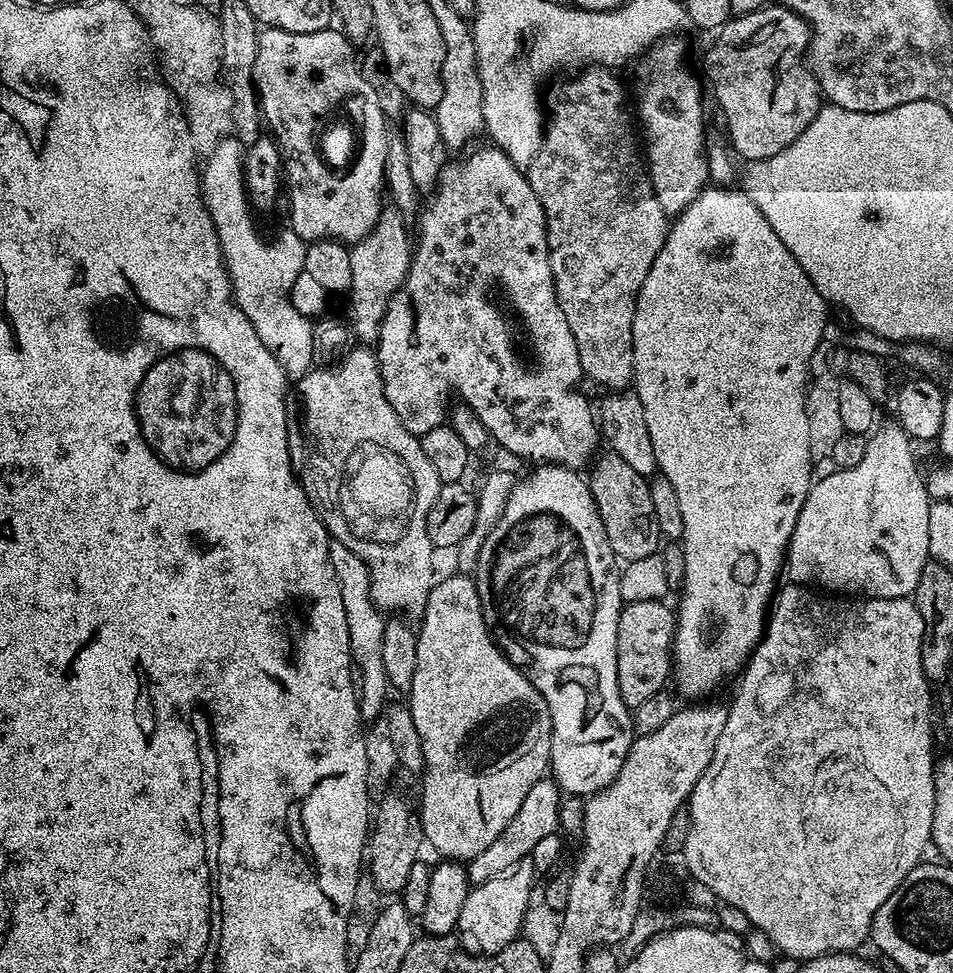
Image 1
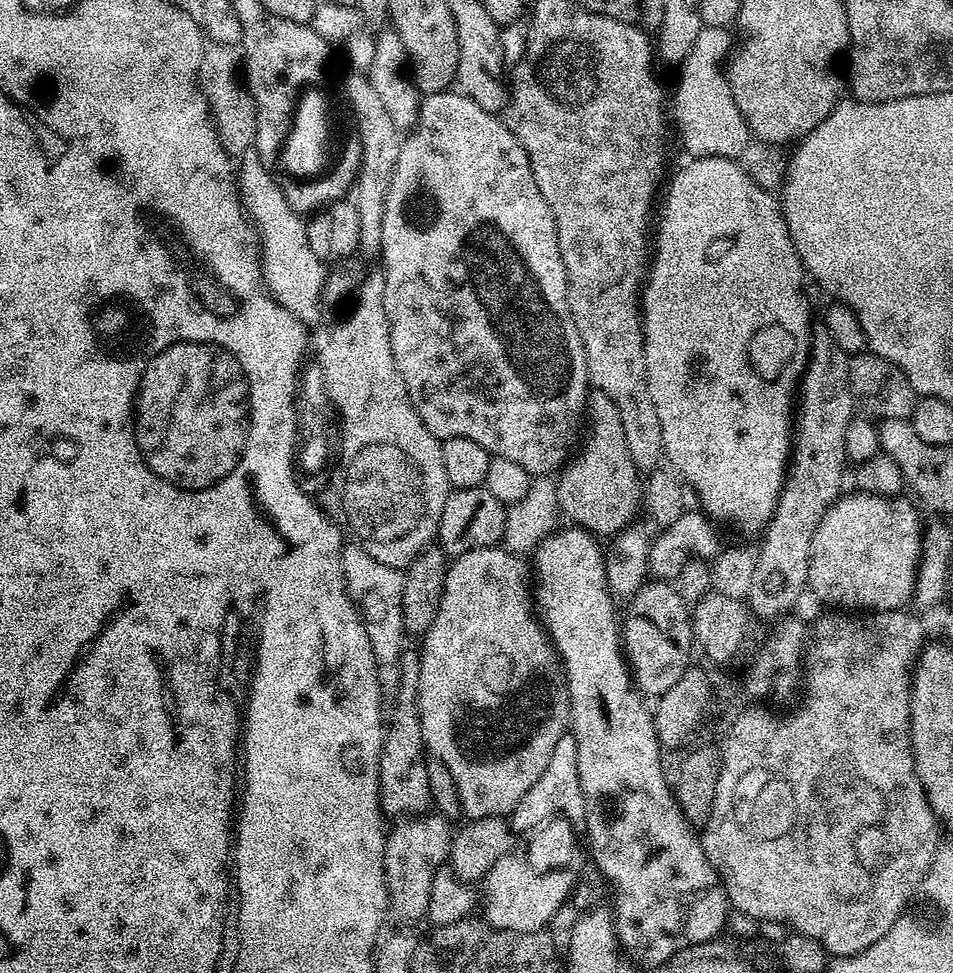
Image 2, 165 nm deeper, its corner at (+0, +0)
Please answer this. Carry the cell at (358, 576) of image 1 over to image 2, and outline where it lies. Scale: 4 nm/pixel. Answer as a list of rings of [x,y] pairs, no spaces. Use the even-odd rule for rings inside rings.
[[[351,542],[345,543],[340,561],[348,596],[366,626],[366,638],[370,638],[370,650],[374,650],[377,665],[397,663],[406,647],[406,633],[402,626],[404,572],[394,566],[386,566],[386,562],[378,562],[378,558],[370,558],[366,550]]]

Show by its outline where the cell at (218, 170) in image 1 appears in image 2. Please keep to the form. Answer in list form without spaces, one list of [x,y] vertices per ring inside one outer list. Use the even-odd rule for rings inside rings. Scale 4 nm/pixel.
[[[254,150],[239,157],[238,191],[248,219],[260,235],[260,269],[264,275],[265,288],[277,304],[290,310],[290,314],[294,314],[304,325],[319,325],[325,261],[320,260],[314,250],[310,250],[305,217],[293,210],[282,194],[279,182],[270,174],[270,170],[266,170],[266,166],[262,166],[260,156]]]

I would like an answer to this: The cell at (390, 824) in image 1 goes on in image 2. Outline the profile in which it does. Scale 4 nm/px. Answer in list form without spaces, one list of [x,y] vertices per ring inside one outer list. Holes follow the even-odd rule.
[[[412,646],[405,647],[400,654],[398,665],[401,670],[400,684],[394,689],[396,705],[392,713],[387,713],[384,741],[378,762],[380,775],[380,811],[399,817],[401,814],[424,814],[429,811],[432,803],[427,777],[427,764],[420,711],[416,705],[416,687],[420,673],[420,654]],[[399,812],[404,812],[400,813]]]

